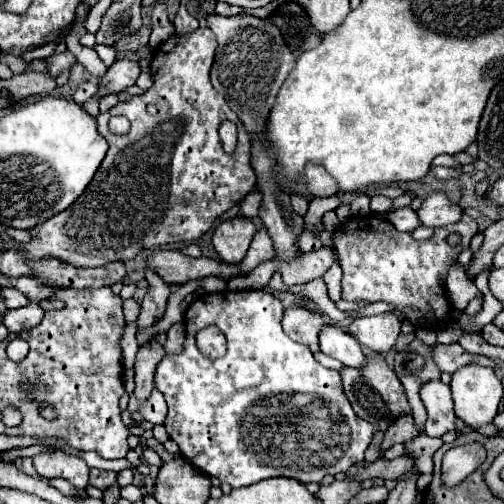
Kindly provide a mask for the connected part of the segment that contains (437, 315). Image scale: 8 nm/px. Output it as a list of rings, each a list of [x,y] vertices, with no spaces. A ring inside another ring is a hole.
[[[378,215],[354,217],[336,231],[334,251],[342,267],[342,299],[346,301],[386,301],[396,307],[416,307],[432,325],[444,323],[450,303],[442,279],[450,267],[448,235],[434,235],[428,241],[416,241],[412,233],[398,231],[388,219]]]

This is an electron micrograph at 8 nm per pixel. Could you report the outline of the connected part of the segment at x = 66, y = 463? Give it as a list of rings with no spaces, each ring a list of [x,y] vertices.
[[[64,451],[34,455],[34,469],[44,479],[52,479],[52,477],[68,479],[80,491],[84,491],[88,485],[88,471],[90,471],[88,465],[80,457],[68,455]]]

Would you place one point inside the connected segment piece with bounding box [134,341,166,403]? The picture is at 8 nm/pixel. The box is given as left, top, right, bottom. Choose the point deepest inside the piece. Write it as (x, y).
(149, 355)

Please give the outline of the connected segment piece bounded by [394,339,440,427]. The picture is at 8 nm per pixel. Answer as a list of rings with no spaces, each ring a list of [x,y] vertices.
[[[414,339],[410,345],[406,345],[402,351],[398,351],[394,357],[394,373],[406,391],[406,399],[410,403],[414,421],[420,427],[426,421],[426,409],[420,401],[418,391],[420,391],[422,383],[432,381],[432,379],[440,379],[440,369],[434,363],[430,351],[432,349],[428,345]]]

